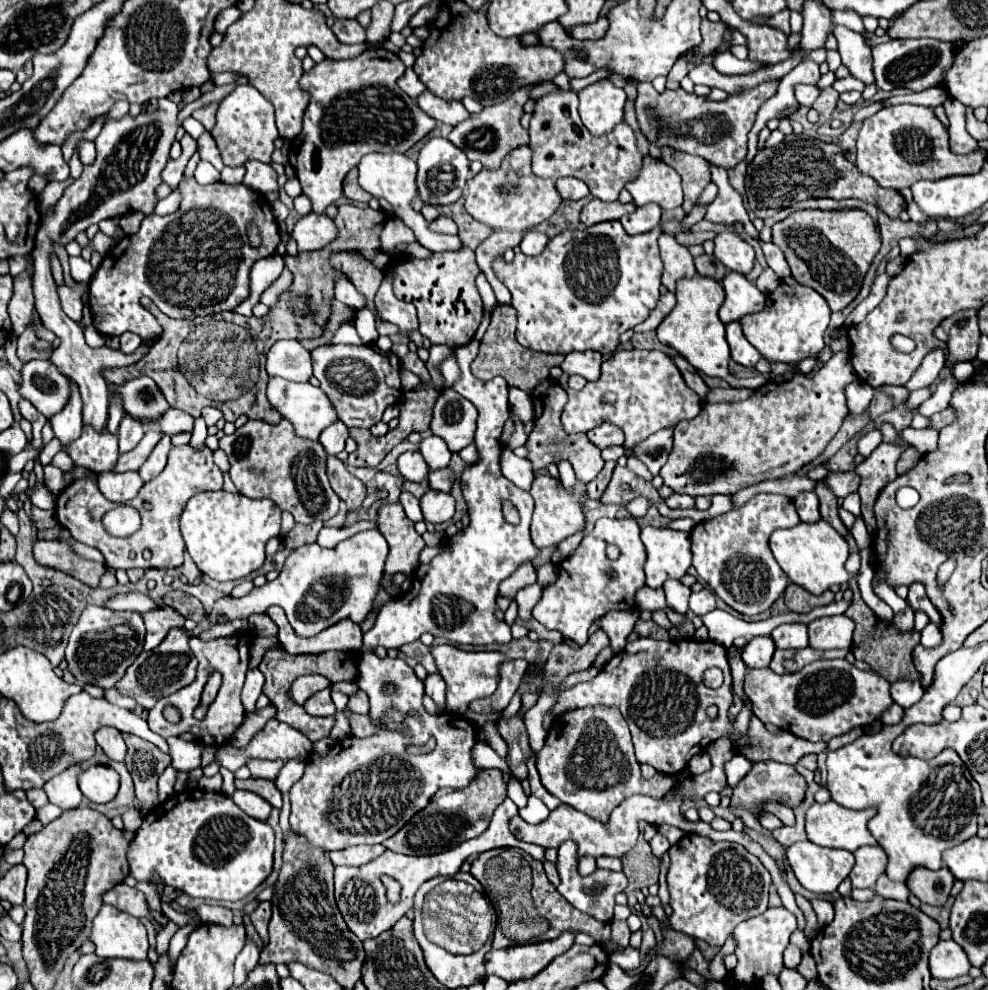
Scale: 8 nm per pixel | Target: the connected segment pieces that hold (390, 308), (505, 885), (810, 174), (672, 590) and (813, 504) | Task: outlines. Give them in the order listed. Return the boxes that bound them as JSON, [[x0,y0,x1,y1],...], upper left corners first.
[[374,272,418,332],[470,848,610,948],[746,136,906,218],[664,580,690,614],[794,492,822,522]]

